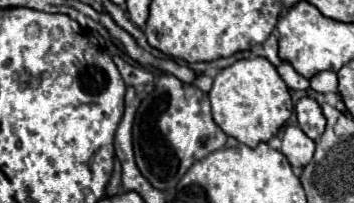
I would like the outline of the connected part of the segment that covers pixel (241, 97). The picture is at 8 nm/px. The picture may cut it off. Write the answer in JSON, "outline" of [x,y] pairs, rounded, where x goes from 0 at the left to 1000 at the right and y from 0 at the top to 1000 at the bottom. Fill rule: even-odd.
{"outline":[[[749,286],[675,296],[658,325],[624,345],[607,374],[590,493],[607,611],[641,670],[669,680],[681,709],[698,709],[709,729],[737,700],[760,700],[771,670],[782,670],[788,631],[811,611],[828,552],[816,433],[782,365],[782,335],[766,325]]]}

